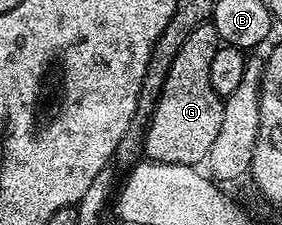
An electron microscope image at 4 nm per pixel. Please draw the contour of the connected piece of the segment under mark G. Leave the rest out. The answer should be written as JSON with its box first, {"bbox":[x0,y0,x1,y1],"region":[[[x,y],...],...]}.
{"bbox":[144,22,224,166],"region":[[[210,22],[198,26],[198,30],[182,42],[182,50],[178,50],[178,58],[174,58],[174,66],[170,66],[164,89],[144,134],[144,156],[147,159],[193,166],[207,161],[210,146],[214,146],[214,138],[218,138],[218,129],[222,127],[224,101],[214,86],[210,86],[210,61],[221,46],[216,27]]]}

